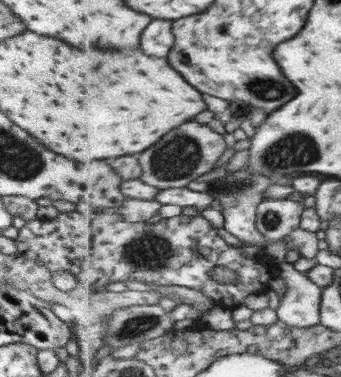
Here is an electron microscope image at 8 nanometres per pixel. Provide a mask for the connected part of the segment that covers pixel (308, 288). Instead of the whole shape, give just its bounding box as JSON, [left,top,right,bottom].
[276,263,324,329]

